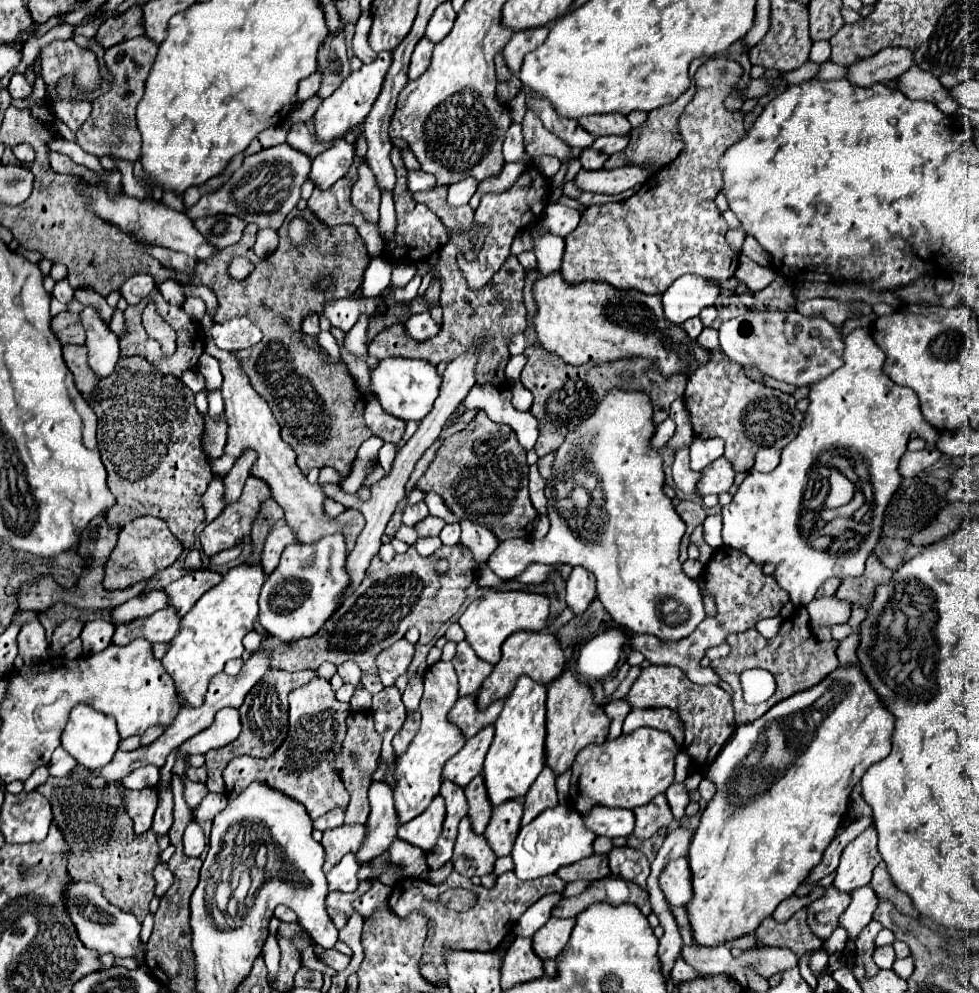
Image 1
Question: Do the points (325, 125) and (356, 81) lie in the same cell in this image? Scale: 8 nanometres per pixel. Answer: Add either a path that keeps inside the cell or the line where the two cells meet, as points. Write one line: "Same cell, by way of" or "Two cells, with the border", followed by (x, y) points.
Same cell, by way of (343, 104)

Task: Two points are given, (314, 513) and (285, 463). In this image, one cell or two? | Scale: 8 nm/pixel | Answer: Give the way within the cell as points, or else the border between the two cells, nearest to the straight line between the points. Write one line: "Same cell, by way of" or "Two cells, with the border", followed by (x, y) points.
Same cell, by way of (300, 486)

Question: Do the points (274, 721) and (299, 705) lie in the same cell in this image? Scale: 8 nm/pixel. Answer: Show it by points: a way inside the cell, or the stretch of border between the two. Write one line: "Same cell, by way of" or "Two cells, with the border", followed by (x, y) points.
Two cells, with the border (225, 784), (223, 772), (234, 757), (251, 755), (257, 758), (268, 758), (285, 741), (289, 729), (289, 694), (294, 689), (304, 685)

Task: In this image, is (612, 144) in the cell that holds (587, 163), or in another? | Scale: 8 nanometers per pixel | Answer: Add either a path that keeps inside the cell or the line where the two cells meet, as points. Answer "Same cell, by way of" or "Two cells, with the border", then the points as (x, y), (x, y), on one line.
Two cells, with the border (585, 149), (593, 149), (594, 151), (599, 151), (608, 154), (609, 156)

